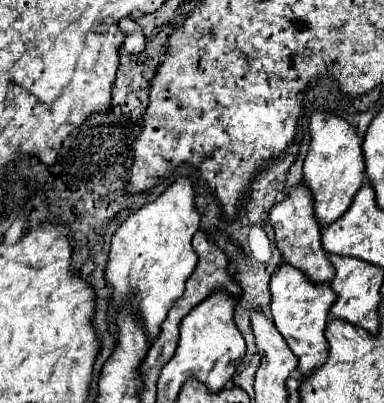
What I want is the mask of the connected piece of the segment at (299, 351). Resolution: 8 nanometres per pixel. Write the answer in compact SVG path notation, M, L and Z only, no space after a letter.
M281 264L273 270L271 282L269 282L273 300L271 300L271 314L275 320L277 330L285 338L287 346L299 360L299 370L303 376L313 372L321 362L325 362L327 356L327 316L329 308L335 304L337 294L329 284L313 284L301 270L293 268L291 264Z

